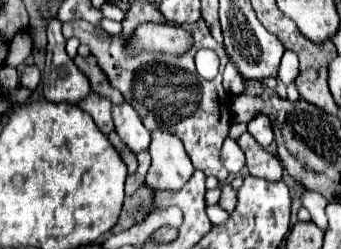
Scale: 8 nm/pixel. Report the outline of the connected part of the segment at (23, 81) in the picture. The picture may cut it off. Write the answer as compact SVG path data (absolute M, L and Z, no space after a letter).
M34 64L24 66L24 70L20 74L20 86L24 86L24 88L34 92L38 88L38 84L40 84L40 70Z

